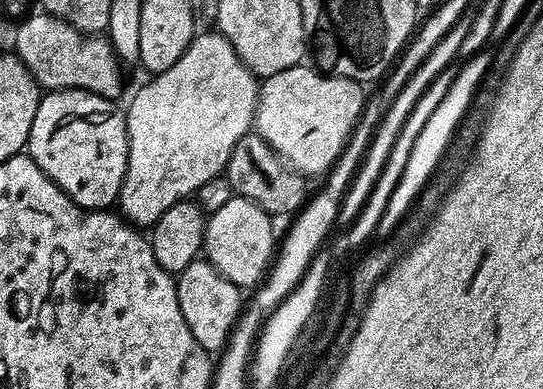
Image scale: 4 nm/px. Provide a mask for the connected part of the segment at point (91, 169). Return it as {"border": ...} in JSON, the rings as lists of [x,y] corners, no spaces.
{"border":[[[55,90],[46,93],[42,97],[39,108],[35,112],[35,124],[31,124],[31,132],[29,133],[29,145],[27,153],[33,162],[46,174],[54,184],[56,184],[62,192],[65,193],[75,204],[79,204],[84,210],[104,210],[112,207],[121,197],[121,185],[123,184],[123,176],[125,175],[125,165],[127,164],[127,156],[129,155],[129,140],[125,136],[125,114],[117,111],[118,103],[112,98],[104,98],[98,94],[92,94],[90,90]]]}

